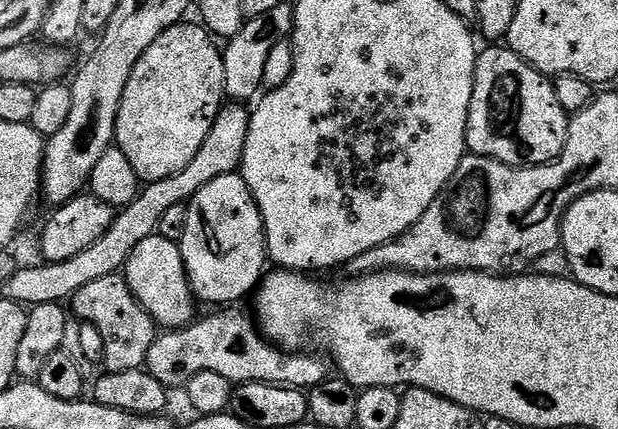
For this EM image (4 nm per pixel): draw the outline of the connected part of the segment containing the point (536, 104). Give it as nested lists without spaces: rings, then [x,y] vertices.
[[[492,44],[487,48],[489,50],[481,49],[476,56],[474,92],[468,109],[467,149],[507,166],[543,166],[545,162],[554,162],[564,150],[570,121],[562,104],[558,104],[555,85],[529,62],[509,50],[507,45]]]

